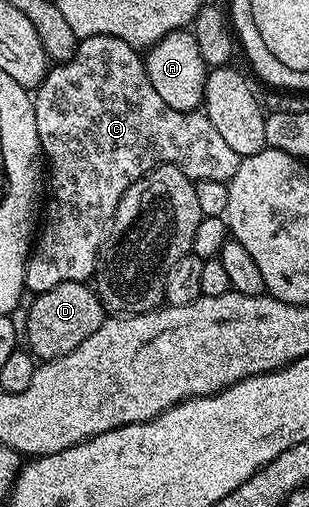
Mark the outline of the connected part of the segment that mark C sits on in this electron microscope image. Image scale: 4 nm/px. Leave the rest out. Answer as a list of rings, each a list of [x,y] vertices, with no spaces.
[[[118,36],[79,39],[70,61],[53,65],[35,87],[32,107],[38,124],[42,158],[46,163],[46,198],[48,194],[48,215],[42,218],[44,235],[41,238],[39,235],[24,268],[24,285],[33,295],[58,284],[88,282],[95,275],[98,255],[112,225],[118,200],[130,184],[150,173],[153,166],[177,166],[195,183],[202,180],[229,183],[238,172],[242,156],[226,144],[208,117],[195,110],[183,114],[170,108],[170,104],[158,96],[154,84],[150,84],[141,51],[126,44],[126,40],[118,40]]]

